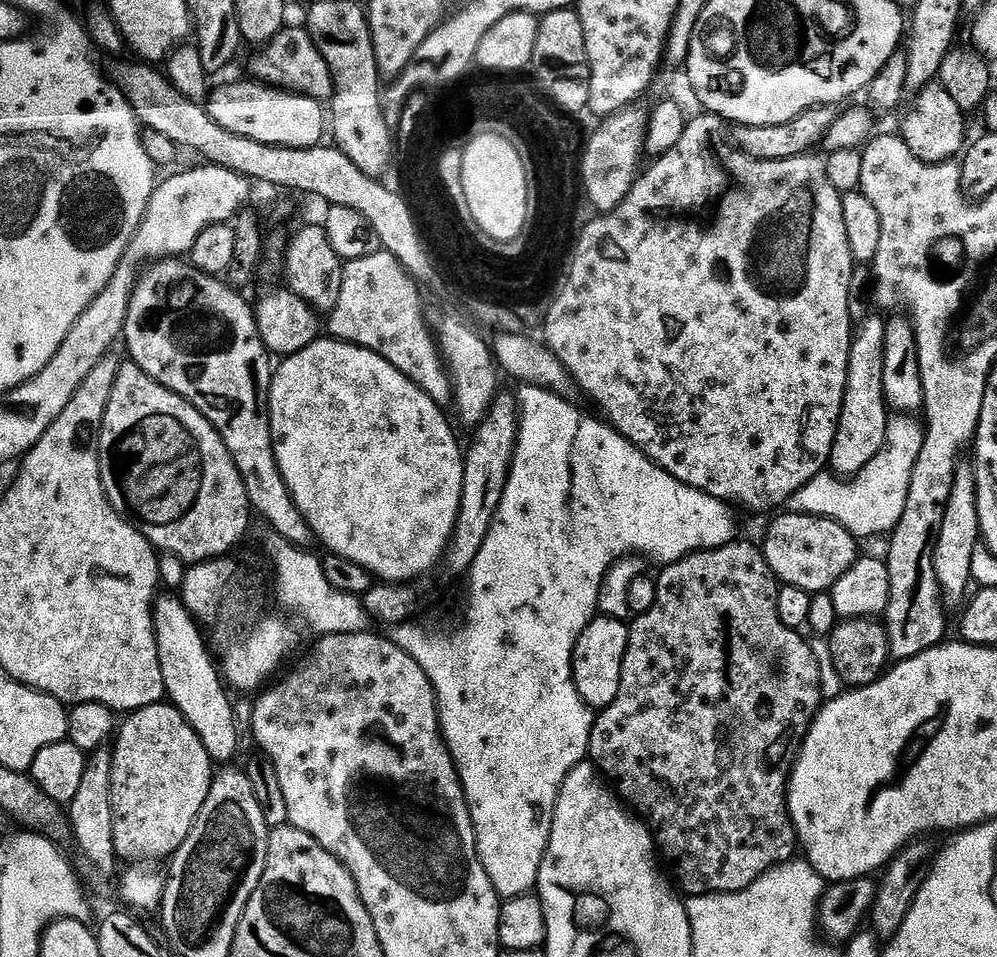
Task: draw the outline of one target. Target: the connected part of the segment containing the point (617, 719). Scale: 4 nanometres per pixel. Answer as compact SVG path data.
M733 539L731 544L721 548L708 548L705 552L685 556L683 560L663 569L664 573L656 580L657 600L650 610L631 621L618 698L614 698L614 702L610 702L610 706L595 717L588 743L591 763L596 765L601 777L611 785L617 797L647 824L666 868L668 863L667 871L674 880L676 875L675 883L679 891L688 898L741 892L764 872L777 864L785 864L797 855L796 827L792 815L788 813L788 782L800 757L800 747L812 729L812 721L816 719L823 701L819 664L811 643L807 639L804 641L797 629L787 628L782 618L778 618L778 594L782 585L765 562L763 547L759 543L751 544L748 540L740 539Z

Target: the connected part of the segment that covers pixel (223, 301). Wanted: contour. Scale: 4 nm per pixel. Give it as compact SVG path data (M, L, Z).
M157 259L139 273L136 285L133 286L122 340L128 343L131 363L146 370L150 378L195 406L216 427L216 433L230 450L242 474L253 513L257 517L261 516L271 531L277 532L291 544L308 546L313 543L314 533L298 510L276 461L272 417L268 406L274 360L260 337L253 305L248 305L240 296L243 295L221 277L198 270L187 259Z

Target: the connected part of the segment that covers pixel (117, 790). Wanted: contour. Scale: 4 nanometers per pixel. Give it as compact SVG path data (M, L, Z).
M161 702L125 715L112 748L114 846L121 861L164 860L186 842L206 794L214 761L196 731L171 703Z

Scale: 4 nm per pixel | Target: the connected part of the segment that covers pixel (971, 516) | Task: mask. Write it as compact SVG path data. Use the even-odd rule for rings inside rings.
M961 462L956 466L954 486L950 490L950 502L946 502L946 518L942 518L942 530L934 554L934 570L938 574L940 589L949 601L965 599L966 586L973 583L974 554L981 544L976 469L971 463Z

